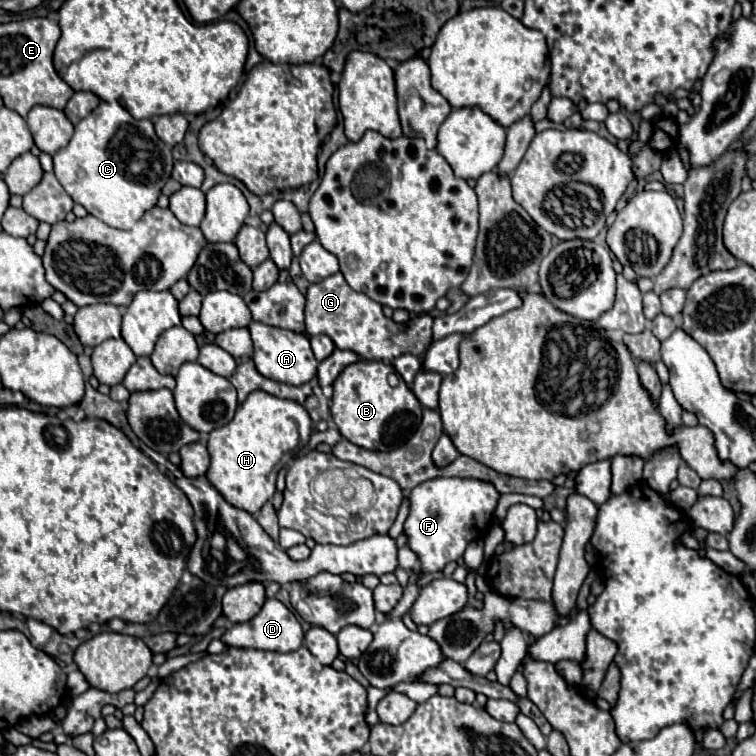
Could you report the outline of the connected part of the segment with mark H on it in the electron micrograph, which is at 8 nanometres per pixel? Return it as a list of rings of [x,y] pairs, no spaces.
[[[256,390],[244,404],[238,406],[232,422],[210,432],[208,452],[212,462],[206,478],[228,504],[254,514],[272,498],[280,468],[308,444],[310,434],[312,420],[298,402],[282,400],[268,392]]]

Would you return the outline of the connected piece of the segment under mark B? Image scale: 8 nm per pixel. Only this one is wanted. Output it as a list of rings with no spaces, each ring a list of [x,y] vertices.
[[[360,360],[346,366],[334,380],[330,412],[340,434],[352,444],[366,450],[394,450],[400,448],[420,426],[422,404],[400,378],[398,386],[388,384],[392,364],[380,360]]]

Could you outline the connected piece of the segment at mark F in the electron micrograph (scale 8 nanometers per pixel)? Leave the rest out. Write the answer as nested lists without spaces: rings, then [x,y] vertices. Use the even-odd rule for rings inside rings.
[[[432,478],[410,490],[410,512],[404,520],[404,534],[410,550],[420,558],[420,568],[412,570],[400,602],[388,614],[390,618],[400,618],[410,610],[420,592],[418,580],[422,574],[442,570],[446,562],[458,560],[470,542],[482,540],[488,534],[498,498],[500,494],[492,482],[480,482],[476,478]]]

